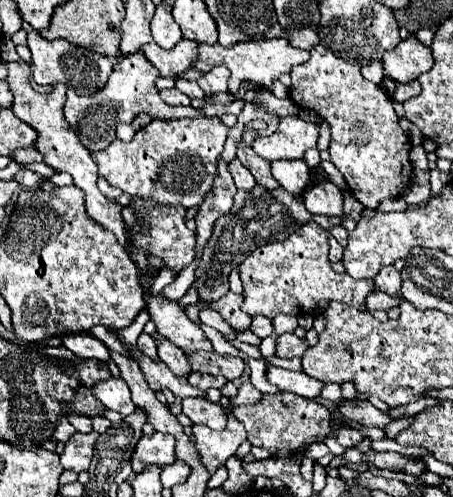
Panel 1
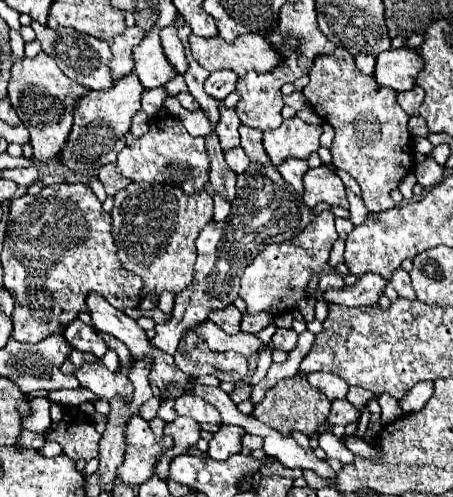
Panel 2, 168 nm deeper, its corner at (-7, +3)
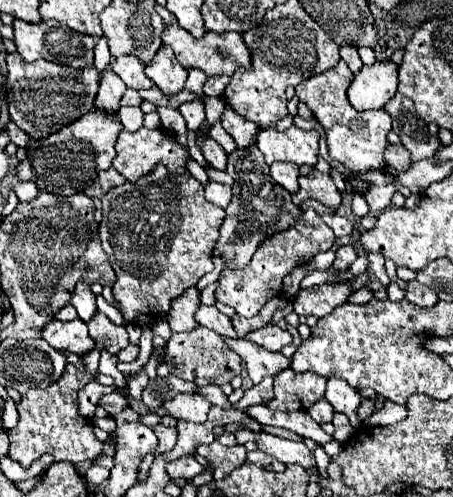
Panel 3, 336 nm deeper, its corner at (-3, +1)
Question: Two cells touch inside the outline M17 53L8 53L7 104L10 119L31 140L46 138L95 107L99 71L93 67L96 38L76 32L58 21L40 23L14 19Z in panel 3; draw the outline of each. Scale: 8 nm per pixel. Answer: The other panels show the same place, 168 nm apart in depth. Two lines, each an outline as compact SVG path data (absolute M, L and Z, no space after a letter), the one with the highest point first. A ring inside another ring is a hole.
M14 19L13 23L13 41L18 50L17 54L25 62L44 59L77 71L93 67L95 37L76 32L58 21L45 20L40 23L31 23Z
M8 53L6 63L5 89L10 119L31 140L46 138L94 109L100 83L95 67L77 71L44 59L25 62L17 53Z

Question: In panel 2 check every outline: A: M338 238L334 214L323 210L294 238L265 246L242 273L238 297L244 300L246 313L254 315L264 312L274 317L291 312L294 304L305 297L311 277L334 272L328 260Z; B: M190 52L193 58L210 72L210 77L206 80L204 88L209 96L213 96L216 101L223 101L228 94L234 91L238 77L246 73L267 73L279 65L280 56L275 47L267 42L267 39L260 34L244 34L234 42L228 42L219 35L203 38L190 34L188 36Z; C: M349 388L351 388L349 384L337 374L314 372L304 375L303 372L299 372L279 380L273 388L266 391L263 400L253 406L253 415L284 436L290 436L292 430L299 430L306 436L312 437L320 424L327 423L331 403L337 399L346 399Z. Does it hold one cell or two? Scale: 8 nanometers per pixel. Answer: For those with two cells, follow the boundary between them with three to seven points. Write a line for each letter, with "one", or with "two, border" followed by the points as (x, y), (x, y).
A: one
B: two, border (211, 73), (217, 69), (226, 68), (233, 70), (239, 76)
C: two, border (306, 375), (306, 379), (318, 388), (331, 402)

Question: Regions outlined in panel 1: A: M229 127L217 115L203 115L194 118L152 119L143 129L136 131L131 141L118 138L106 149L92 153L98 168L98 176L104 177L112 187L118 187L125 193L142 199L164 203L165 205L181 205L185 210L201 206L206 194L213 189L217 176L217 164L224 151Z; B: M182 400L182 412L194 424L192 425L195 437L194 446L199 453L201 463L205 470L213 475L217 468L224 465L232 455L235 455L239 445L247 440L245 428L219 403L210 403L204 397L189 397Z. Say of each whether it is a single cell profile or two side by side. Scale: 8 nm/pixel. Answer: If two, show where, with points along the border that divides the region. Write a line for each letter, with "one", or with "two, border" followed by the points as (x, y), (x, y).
A: one
B: two, border (229, 413), (226, 424), (221, 430), (215, 430), (205, 424), (194, 424)

